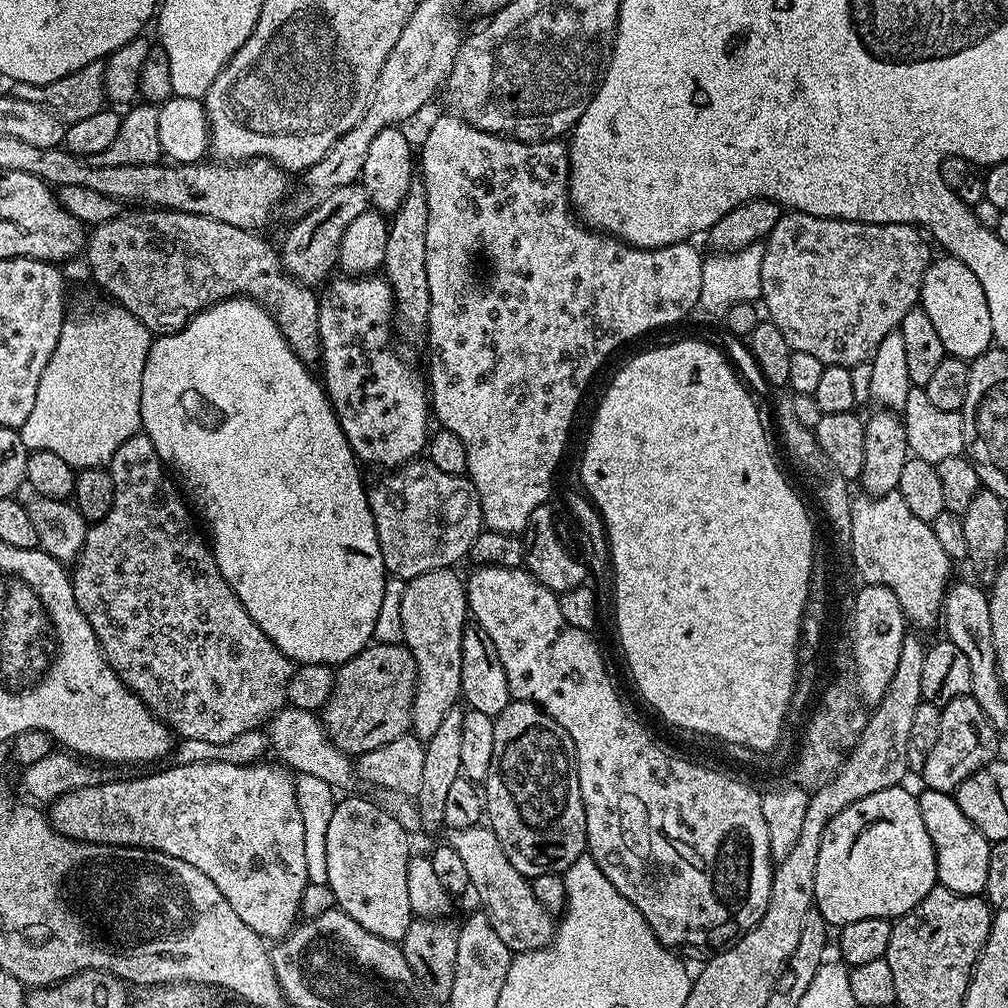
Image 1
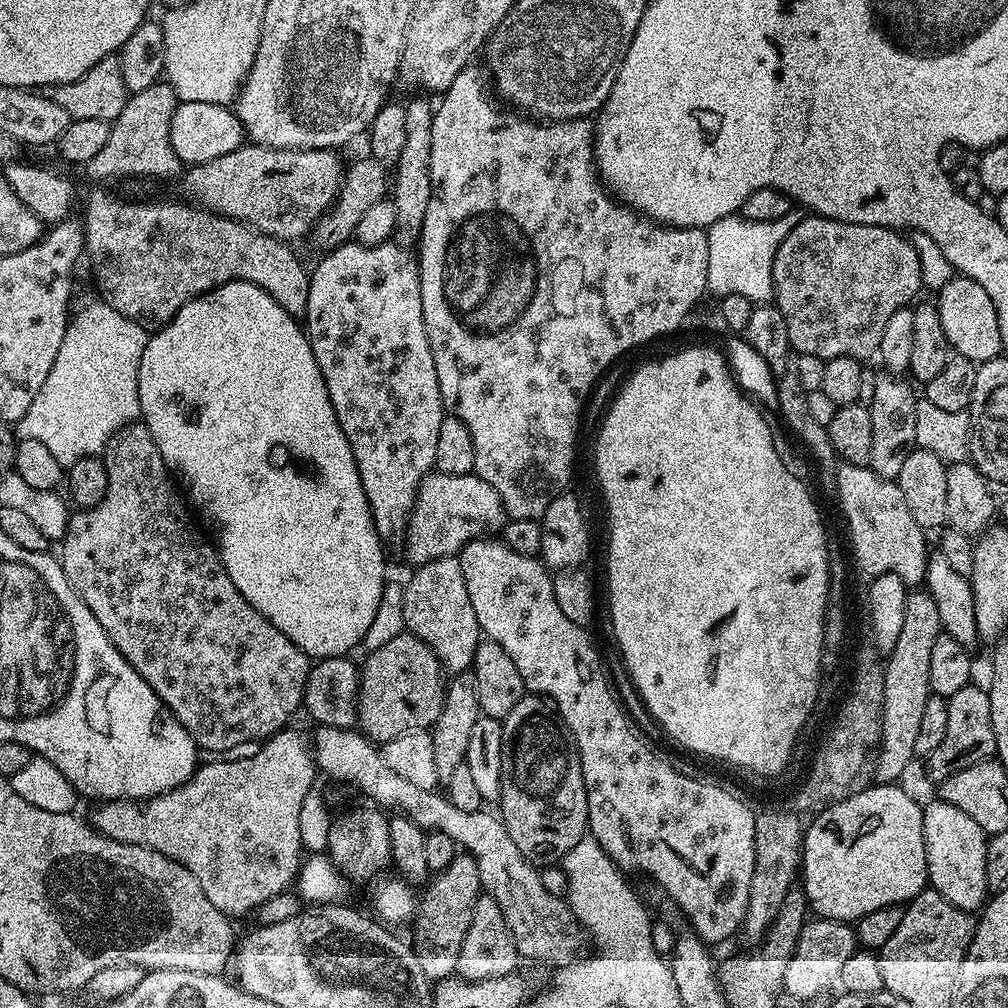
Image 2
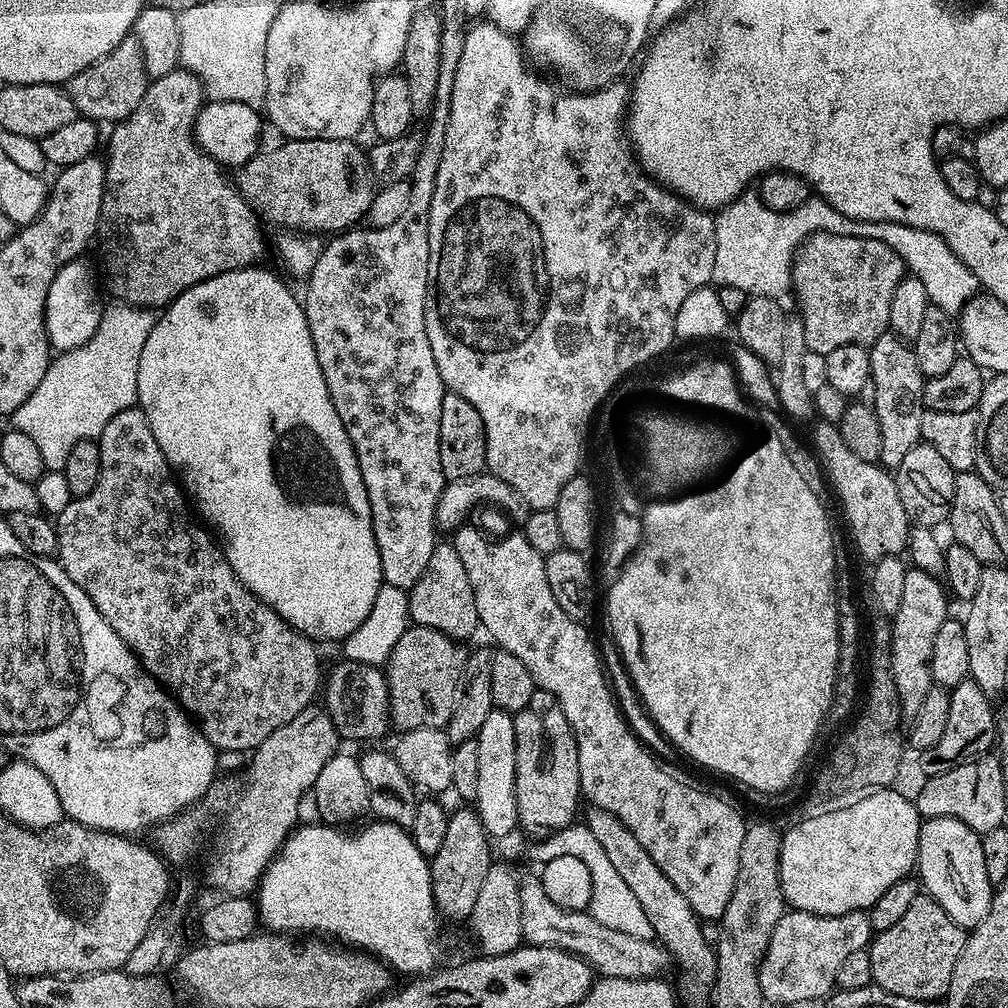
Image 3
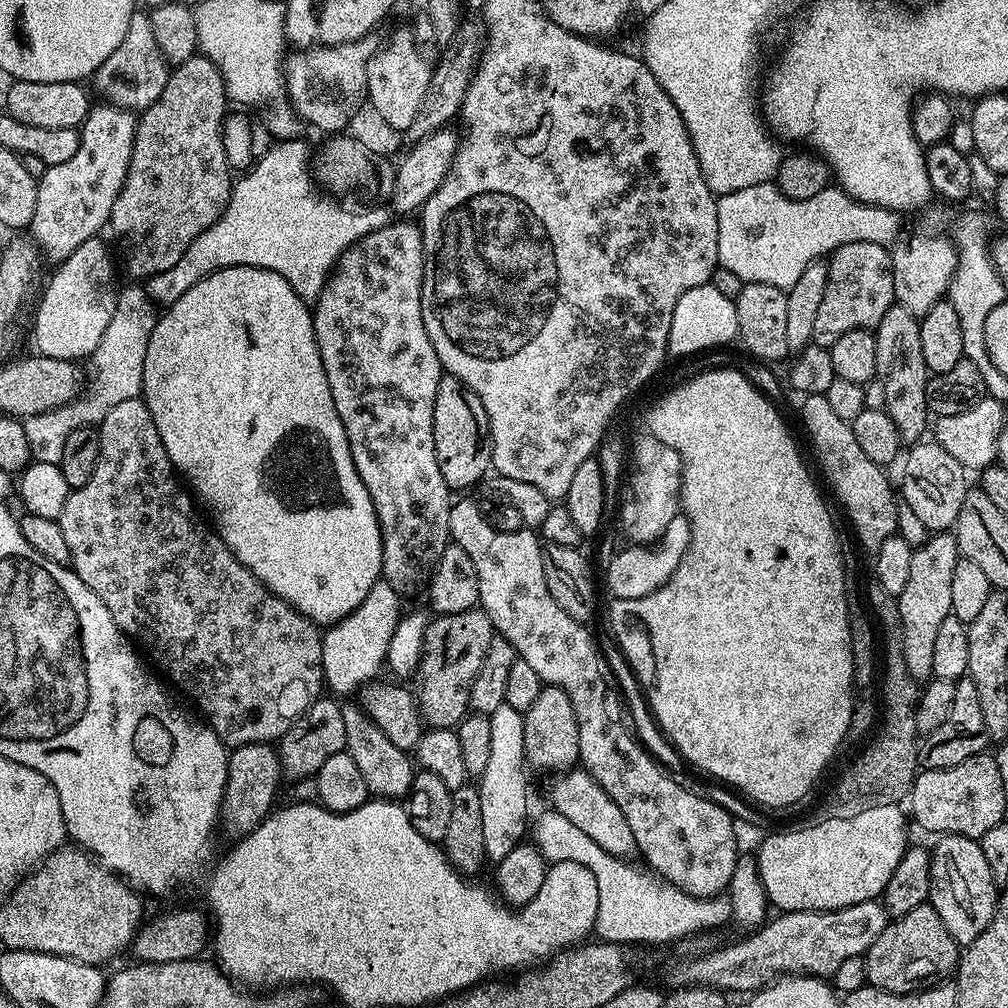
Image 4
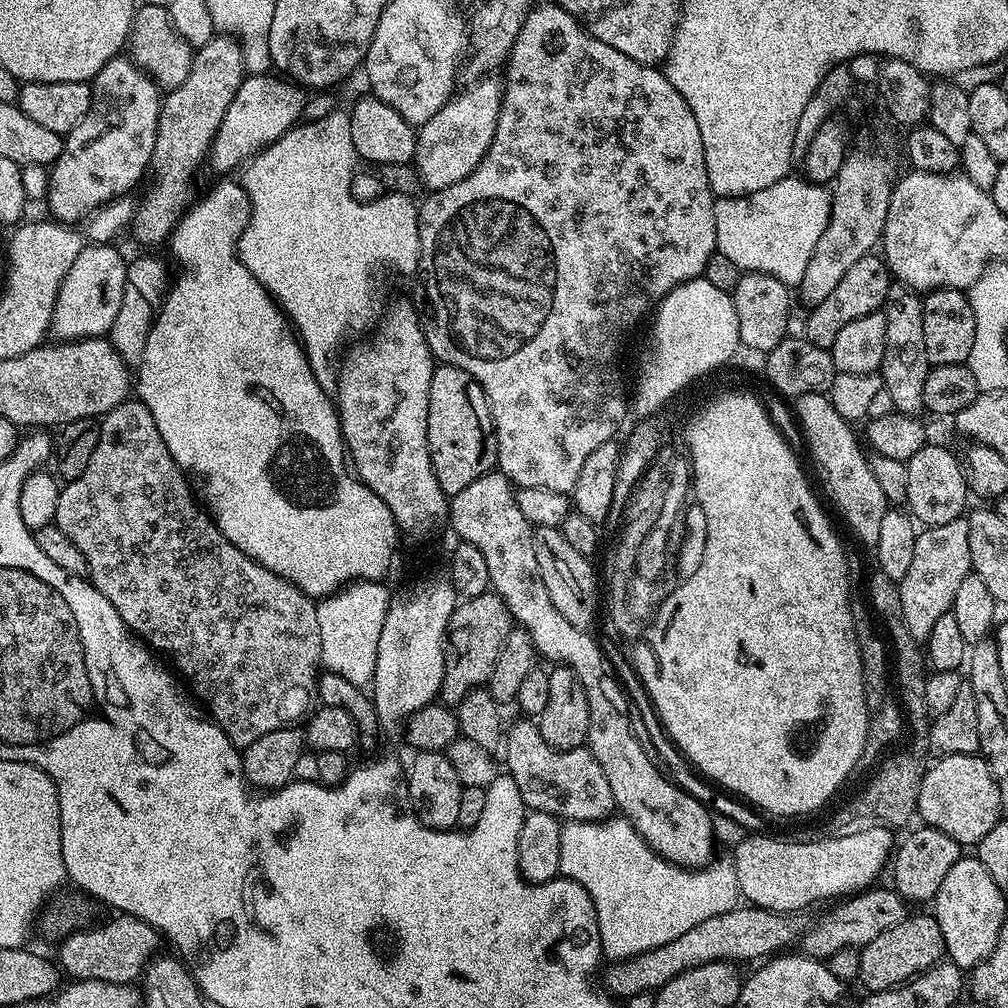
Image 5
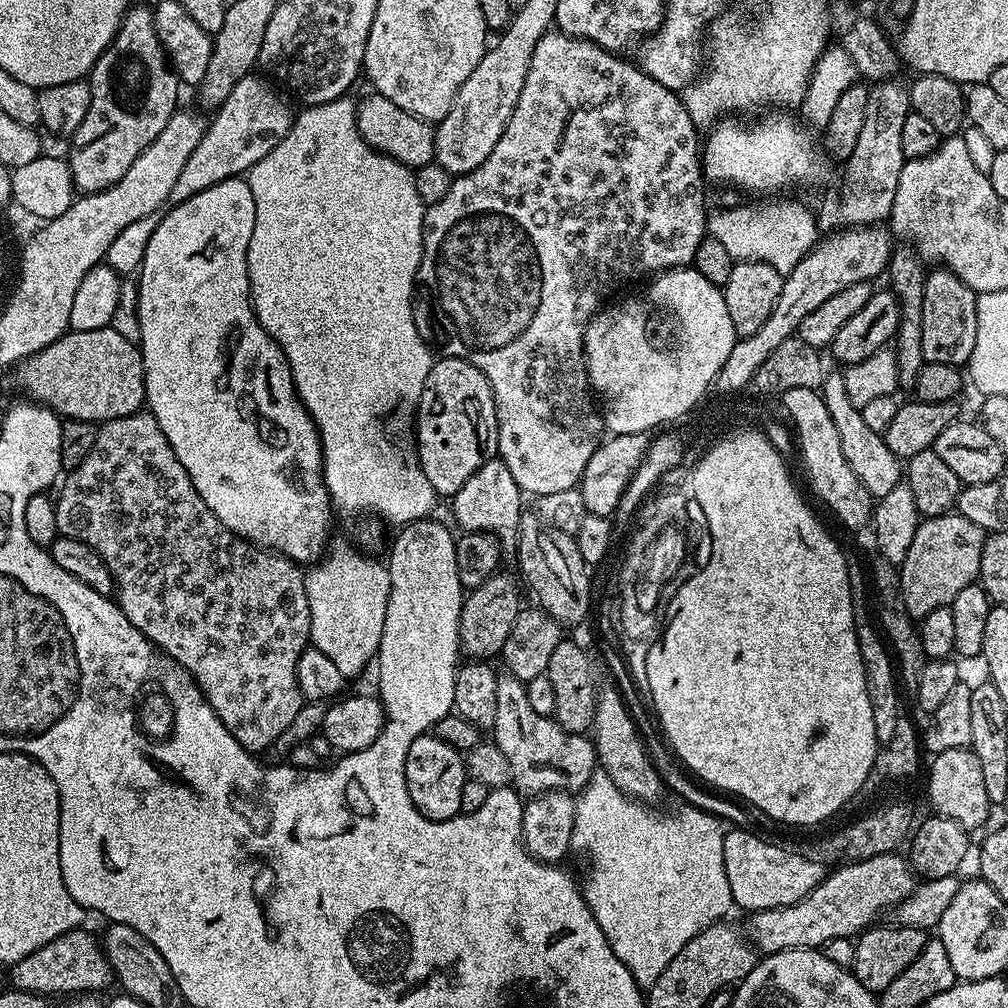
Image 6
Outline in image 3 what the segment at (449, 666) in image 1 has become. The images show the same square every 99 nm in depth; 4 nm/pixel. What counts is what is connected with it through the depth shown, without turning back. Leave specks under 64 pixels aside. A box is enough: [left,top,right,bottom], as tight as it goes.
[408,542,480,642]

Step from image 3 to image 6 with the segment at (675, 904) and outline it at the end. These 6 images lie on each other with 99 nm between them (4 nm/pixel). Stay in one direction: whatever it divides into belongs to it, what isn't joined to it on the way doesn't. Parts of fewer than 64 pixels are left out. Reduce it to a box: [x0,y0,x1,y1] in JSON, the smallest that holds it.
[490,671,598,798]

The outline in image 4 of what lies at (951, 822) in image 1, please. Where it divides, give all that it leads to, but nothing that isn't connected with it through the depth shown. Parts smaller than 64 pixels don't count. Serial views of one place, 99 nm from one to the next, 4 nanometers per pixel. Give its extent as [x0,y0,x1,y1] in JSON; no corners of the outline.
[928,835,998,946]

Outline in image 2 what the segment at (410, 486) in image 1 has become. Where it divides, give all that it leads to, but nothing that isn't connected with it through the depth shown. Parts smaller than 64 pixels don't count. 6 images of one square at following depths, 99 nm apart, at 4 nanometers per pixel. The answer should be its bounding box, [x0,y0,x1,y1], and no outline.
[404,472,506,566]

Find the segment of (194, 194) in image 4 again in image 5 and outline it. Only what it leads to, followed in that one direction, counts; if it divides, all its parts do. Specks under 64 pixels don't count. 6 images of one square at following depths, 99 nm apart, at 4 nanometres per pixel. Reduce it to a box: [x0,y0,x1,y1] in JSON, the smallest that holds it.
[130,34,246,244]

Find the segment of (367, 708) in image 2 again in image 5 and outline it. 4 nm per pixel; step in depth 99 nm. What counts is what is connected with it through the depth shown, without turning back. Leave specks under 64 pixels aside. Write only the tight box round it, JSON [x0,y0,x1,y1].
[439,590,514,705]

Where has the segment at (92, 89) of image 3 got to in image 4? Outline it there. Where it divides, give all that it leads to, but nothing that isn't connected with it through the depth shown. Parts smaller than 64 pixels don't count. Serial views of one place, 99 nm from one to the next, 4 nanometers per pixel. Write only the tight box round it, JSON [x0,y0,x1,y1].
[94,11,170,114]

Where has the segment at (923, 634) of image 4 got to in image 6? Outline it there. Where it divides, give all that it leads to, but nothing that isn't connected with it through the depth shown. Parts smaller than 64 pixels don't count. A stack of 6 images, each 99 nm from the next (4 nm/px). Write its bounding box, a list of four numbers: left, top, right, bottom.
[898,514,986,618]

